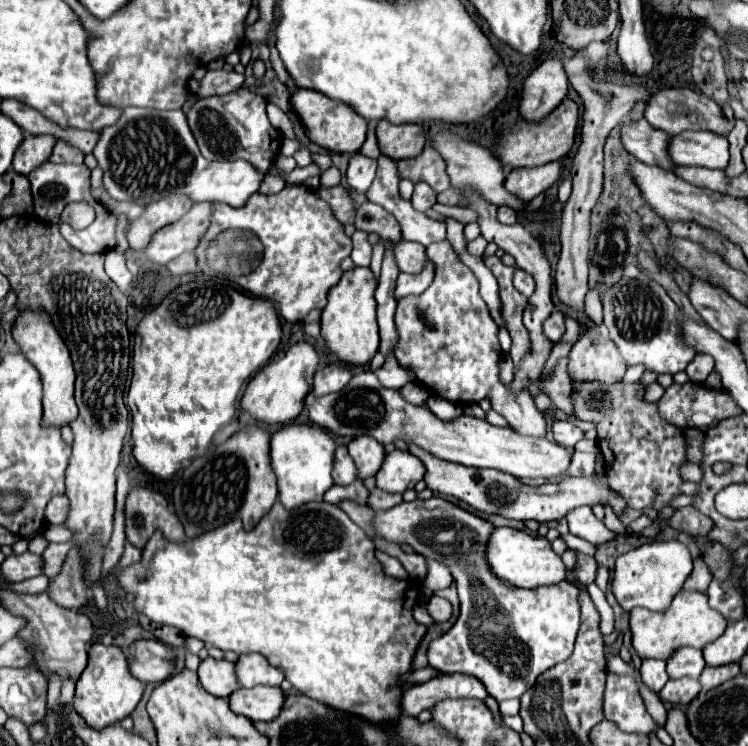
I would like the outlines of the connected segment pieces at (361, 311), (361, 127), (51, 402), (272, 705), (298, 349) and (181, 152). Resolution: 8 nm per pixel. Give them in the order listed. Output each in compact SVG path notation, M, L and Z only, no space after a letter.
M355 266L341 276L337 286L329 290L327 306L321 314L321 336L327 348L343 362L365 364L375 356L379 348L379 328L375 320L375 288L377 278L373 270Z
M299 88L291 96L291 106L299 114L311 142L315 142L315 144L319 144L331 152L353 154L353 152L361 150L361 146L367 138L367 120L361 118L349 104L335 102L335 100L323 96L321 92L315 92L315 90L301 90Z
M21 312L13 326L13 338L19 342L21 352L27 356L27 360L39 368L41 380L43 380L43 426L69 426L71 420L75 420L77 404L73 398L73 382L75 382L75 370L69 356L69 350L61 336L57 334L55 326L51 324L51 318L47 314L37 312Z
M255 686L239 688L229 698L230 708L235 714L247 716L249 720L273 720L283 708L285 694L281 688Z
M309 342L293 344L281 360L269 362L253 376L253 380L247 384L245 394L241 398L243 410L247 410L253 418L269 424L277 424L277 422L283 424L297 418L303 410L305 396L311 392L311 384L317 368L319 368L319 354L315 346Z
M125 108L123 114L121 114L121 118L119 118L113 126L107 126L107 128L101 132L101 138L99 138L93 154L95 154L97 162L99 162L99 168L103 170L103 184L105 184L105 188L107 188L109 196L115 198L115 200L137 202L137 204L141 204L141 206L143 206L143 204L149 204L149 202L157 202L157 200L161 200L161 198L165 198L165 196L171 196L171 194L187 194L187 196L191 196L193 202L225 202L225 204L229 204L229 206L233 206L233 208L241 208L241 206L247 204L249 196L253 196L253 194L259 190L259 184L261 184L263 178L265 178L265 174L261 174L259 170L255 170L255 168L253 168L249 162L245 162L245 160L235 160L235 162L209 162L209 160L205 160L205 158L201 156L201 152L199 152L199 146L197 146L193 134L191 134L191 130L189 130L189 126L187 126L187 118L185 118L185 114L183 114L181 110L161 112L161 110L147 110L147 108Z

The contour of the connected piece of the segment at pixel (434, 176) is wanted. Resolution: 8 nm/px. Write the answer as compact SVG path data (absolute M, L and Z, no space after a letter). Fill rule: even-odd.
M429 146L415 158L399 160L397 170L399 170L401 180L411 180L413 184L425 182L435 192L443 192L451 186L443 158Z

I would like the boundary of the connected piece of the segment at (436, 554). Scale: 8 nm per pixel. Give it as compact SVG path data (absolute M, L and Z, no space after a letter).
M433 496L431 500L417 498L413 502L401 502L399 506L377 512L373 518L373 528L375 528L375 534L387 542L393 542L399 546L409 544L417 554L443 562L451 570L457 582L461 612L453 628L429 644L429 650L427 650L429 666L445 674L459 672L459 674L475 676L477 680L483 682L489 696L493 696L497 702L503 702L509 698L521 698L523 692L527 692L535 684L539 674L543 674L547 668L571 656L575 636L579 630L579 616L581 616L579 588L573 582L563 580L559 584L537 586L535 590L523 590L503 580L497 580L485 564L485 544L493 530L493 526L487 520L443 498Z

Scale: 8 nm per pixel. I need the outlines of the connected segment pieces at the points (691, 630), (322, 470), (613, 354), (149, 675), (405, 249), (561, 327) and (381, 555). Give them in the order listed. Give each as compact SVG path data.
M679 590L677 596L673 598L671 606L663 612L651 612L645 608L633 608L631 610L631 634L633 634L633 648L641 658L663 658L667 660L673 650L681 646L693 646L693 648L703 648L711 640L719 638L721 632L727 628L729 620L723 620L719 612L715 612L707 596L703 592L695 590Z
M283 424L271 438L271 464L279 482L279 500L285 508L323 500L325 490L333 486L333 462L337 442L329 432L315 424Z
M591 330L583 336L569 354L567 372L573 384L581 382L601 382L615 384L623 378L627 366L613 344L605 334Z
M137 640L127 652L129 670L141 682L163 682L175 672L175 654L171 646L159 640Z
M397 242L393 246L393 256L395 256L395 264L401 272L419 272L423 268L425 262L425 248L421 244L415 242Z
M553 312L545 322L543 322L543 334L551 338L553 342L559 342L559 338L565 332L565 316L563 312Z
M377 550L375 556L377 556L377 560L381 562L383 572L385 572L387 576L391 576L391 578L401 578L401 580L407 578L407 570L403 568L403 564L401 564L397 558L391 558L389 554L385 554L385 552L381 552L381 550Z

